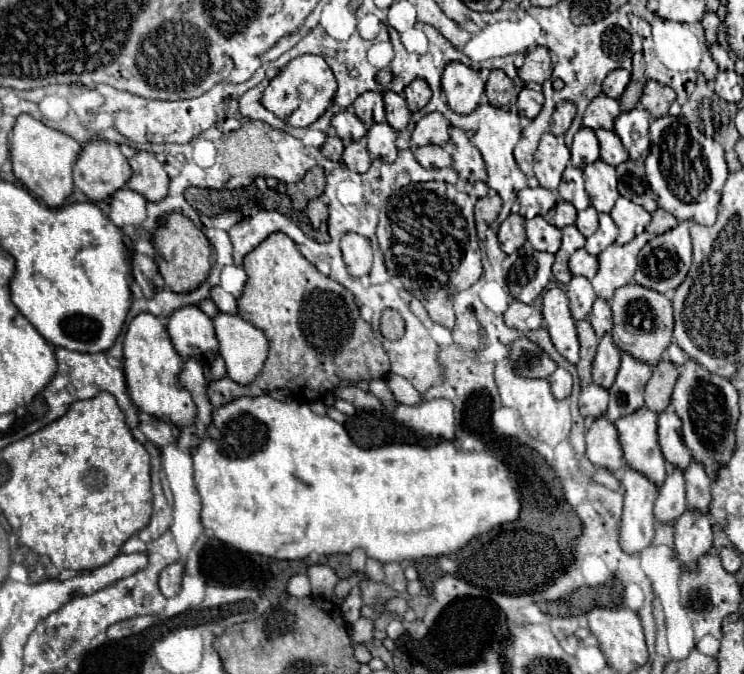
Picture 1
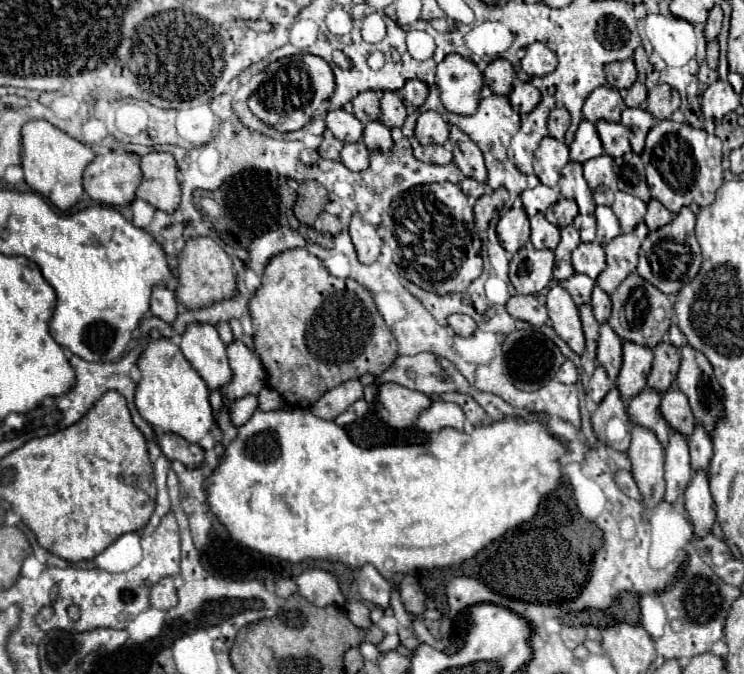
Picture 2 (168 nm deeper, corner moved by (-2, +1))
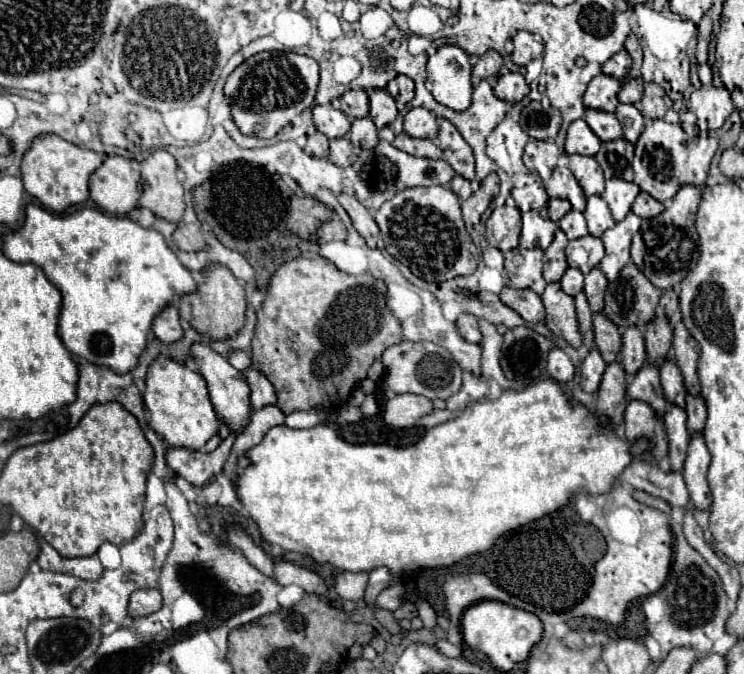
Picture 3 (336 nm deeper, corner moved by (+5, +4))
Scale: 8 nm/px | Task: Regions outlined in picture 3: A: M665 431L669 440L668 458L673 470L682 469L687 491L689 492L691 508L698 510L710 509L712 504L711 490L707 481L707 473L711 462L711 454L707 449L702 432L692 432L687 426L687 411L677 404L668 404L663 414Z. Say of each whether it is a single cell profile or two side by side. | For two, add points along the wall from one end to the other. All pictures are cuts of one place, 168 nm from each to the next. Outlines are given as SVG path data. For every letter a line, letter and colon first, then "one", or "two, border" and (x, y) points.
A: two, border (691, 433), (686, 451), (682, 469)

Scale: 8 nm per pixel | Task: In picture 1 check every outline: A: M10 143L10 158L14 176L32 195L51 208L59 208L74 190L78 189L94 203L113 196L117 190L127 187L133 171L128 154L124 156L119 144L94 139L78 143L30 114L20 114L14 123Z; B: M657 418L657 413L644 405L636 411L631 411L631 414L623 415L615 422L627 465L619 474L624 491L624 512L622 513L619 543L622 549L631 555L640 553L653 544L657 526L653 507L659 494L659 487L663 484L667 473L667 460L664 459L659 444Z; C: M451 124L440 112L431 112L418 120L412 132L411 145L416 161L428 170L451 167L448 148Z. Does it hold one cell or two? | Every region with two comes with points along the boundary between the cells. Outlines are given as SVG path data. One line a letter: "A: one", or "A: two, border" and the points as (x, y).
A: two, border (82, 144), (80, 153), (75, 159), (72, 168), (72, 180), (75, 189)
B: two, border (627, 466), (631, 466), (646, 474), (658, 487)
C: two, border (447, 146), (427, 143), (413, 148)

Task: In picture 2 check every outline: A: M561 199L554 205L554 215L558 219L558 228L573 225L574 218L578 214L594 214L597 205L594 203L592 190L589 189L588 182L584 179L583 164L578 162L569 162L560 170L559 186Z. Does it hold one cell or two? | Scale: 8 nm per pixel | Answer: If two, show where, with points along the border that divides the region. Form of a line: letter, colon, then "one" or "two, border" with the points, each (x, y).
A: two, border (561, 196), (571, 198), (577, 204), (579, 213)

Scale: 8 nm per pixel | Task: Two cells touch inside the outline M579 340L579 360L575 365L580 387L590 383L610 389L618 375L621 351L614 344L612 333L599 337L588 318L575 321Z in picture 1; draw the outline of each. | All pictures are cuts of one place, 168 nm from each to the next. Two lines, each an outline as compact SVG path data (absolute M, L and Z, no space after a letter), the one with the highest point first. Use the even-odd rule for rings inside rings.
M588 318L575 321L575 324L580 346L579 360L575 367L580 387L584 387L592 383L592 361L596 357L601 337L596 335Z
M612 333L601 336L596 357L592 361L592 383L610 389L620 369L621 351L614 344Z

